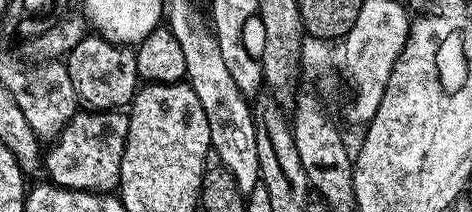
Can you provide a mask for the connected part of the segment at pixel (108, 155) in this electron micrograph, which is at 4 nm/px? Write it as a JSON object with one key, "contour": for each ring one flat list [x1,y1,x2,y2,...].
{"contour":[[122,110,75,112,45,153,44,172,46,168,47,174,50,175,47,177,59,188,113,193,120,182,120,162,124,156,124,142,128,138,129,121,129,115]]}

